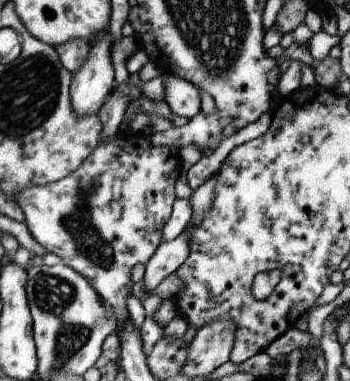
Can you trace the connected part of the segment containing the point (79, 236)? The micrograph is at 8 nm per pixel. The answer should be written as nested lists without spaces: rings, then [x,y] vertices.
[[[118,133],[99,140],[82,164],[58,182],[39,187],[28,186],[16,194],[16,203],[24,215],[24,223],[31,237],[46,253],[56,254],[62,263],[94,286],[98,296],[114,312],[116,335],[120,334],[122,326],[129,320],[126,300],[133,284],[130,270],[136,264],[145,265],[158,248],[162,227],[171,213],[174,182],[181,171],[176,147],[154,148],[149,143],[149,135]]]

